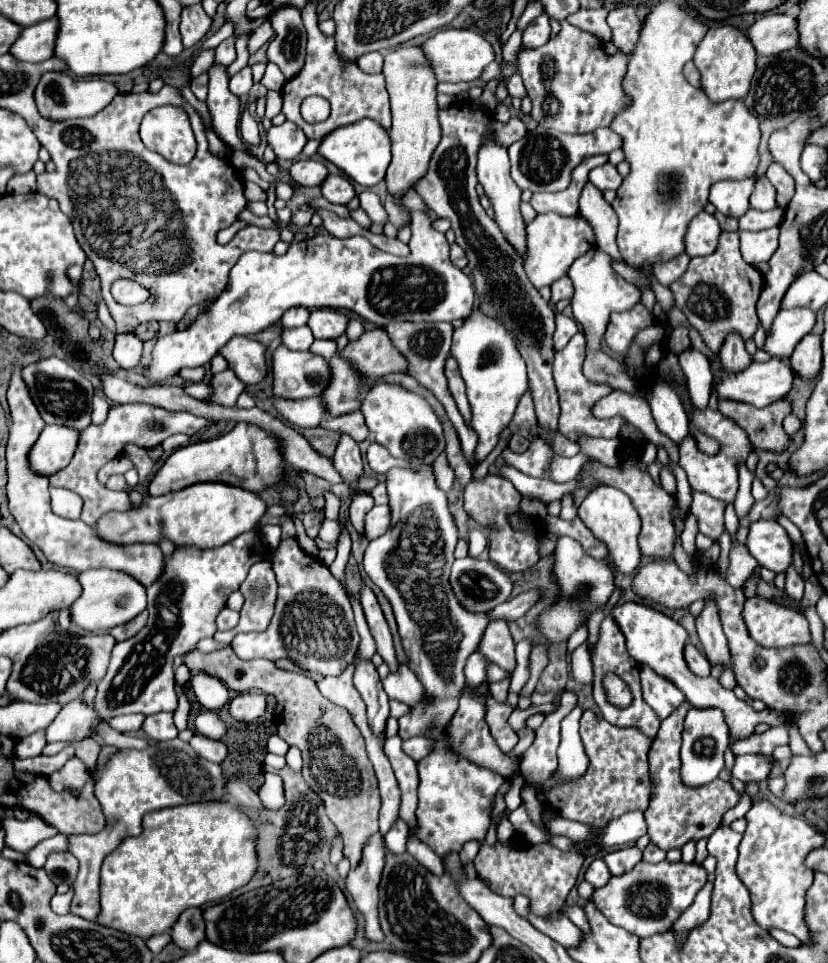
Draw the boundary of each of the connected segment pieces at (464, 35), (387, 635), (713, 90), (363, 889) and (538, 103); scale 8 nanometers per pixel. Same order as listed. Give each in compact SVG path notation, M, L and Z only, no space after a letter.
M446 29L438 31L430 39L421 45L426 54L434 75L438 81L448 81L448 83L462 83L462 81L476 81L482 73L482 69L494 61L494 51L492 45L486 43L486 39L475 29Z
M364 587L362 589L362 599L360 599L362 607L364 607L364 615L366 615L366 621L368 621L368 627L370 627L370 633L376 641L376 649L380 653L380 657L388 663L390 671L398 671L400 669L400 661L396 657L396 649L394 649L394 643L392 643L392 633L390 633L390 627L384 619L384 613L376 601L376 595Z
M716 27L708 29L706 37L700 41L694 63L700 71L700 87L712 103L722 103L730 99L744 99L750 89L750 81L756 69L756 51L744 31L736 27Z
M378 833L366 843L360 867L350 871L346 877L346 887L354 899L354 905L364 917L364 937L376 943L384 941L384 933L378 923L378 883L382 867L384 843Z
M568 21L562 23L562 31L556 39L550 39L540 49L526 49L518 55L520 75L532 99L532 119L546 129L568 134L593 133L608 127L614 115L624 109L628 103L622 91L626 65L628 57L624 53L608 57L602 49L602 41Z

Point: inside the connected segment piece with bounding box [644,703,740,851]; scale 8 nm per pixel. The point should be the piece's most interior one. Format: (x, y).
(677, 814)

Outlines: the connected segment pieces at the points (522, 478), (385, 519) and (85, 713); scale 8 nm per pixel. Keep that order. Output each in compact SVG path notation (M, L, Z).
M501 466L499 474L509 479L521 495L532 500L548 503L560 500L566 493L573 493L578 488L580 476L567 483L555 483L546 479L533 478L523 474L512 466Z
M380 505L380 507L372 507L364 519L364 531L362 535L372 541L376 537L380 537L390 525L390 509L388 505Z
M82 699L66 703L52 725L46 729L46 741L74 741L90 737L100 719L96 719L96 709Z

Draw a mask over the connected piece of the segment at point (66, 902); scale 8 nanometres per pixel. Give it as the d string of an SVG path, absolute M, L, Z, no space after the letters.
M68 891L68 893L64 893L64 895L56 893L56 895L52 897L52 901L50 901L52 911L54 911L54 913L58 913L58 915L68 913L68 907L70 907L70 901L72 901L72 895L74 895L72 891Z

